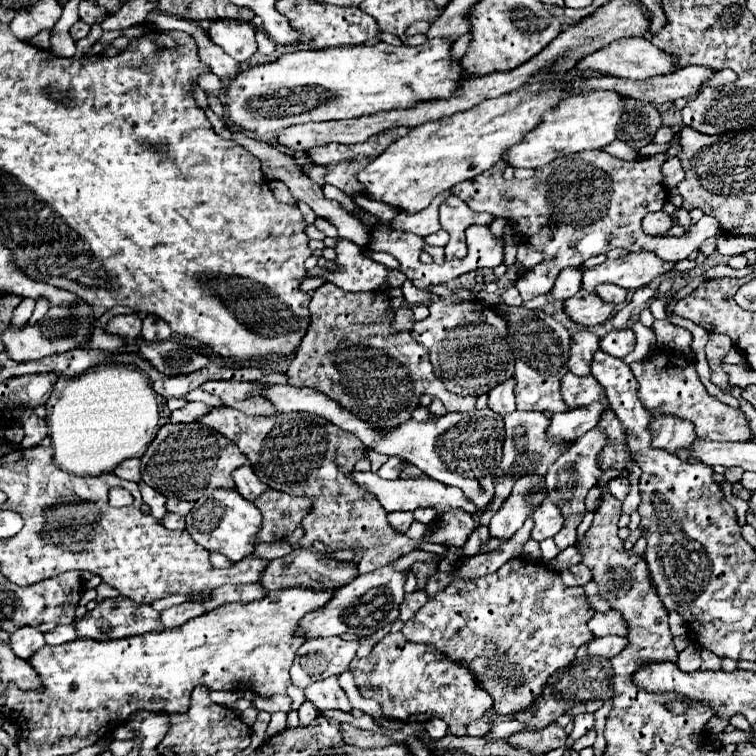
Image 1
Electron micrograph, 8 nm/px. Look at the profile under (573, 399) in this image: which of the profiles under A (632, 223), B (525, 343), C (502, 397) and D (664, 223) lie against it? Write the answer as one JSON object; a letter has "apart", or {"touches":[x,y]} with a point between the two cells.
{"A":"apart","B":{"touches":[561,394]},"C":"apart","D":"apart"}

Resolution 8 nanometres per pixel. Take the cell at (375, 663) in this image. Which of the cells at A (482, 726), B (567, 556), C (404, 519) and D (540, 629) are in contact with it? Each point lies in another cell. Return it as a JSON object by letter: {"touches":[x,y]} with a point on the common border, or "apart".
{"A":{"touches":[471,722]},"B":"apart","C":"apart","D":{"touches":[454,662]}}

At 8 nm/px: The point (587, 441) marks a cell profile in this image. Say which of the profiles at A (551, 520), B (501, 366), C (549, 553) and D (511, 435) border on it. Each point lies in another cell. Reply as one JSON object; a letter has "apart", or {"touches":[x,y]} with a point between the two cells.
{"A":{"touches":[561,513]},"B":"apart","C":{"touches":[556,544]},"D":{"touches":[557,457]}}

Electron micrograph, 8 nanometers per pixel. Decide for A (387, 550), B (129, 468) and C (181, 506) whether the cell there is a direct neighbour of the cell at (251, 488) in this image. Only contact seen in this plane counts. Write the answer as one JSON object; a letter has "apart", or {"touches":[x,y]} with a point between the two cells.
{"A":{"touches":[256,475]},"B":"apart","C":"apart"}

